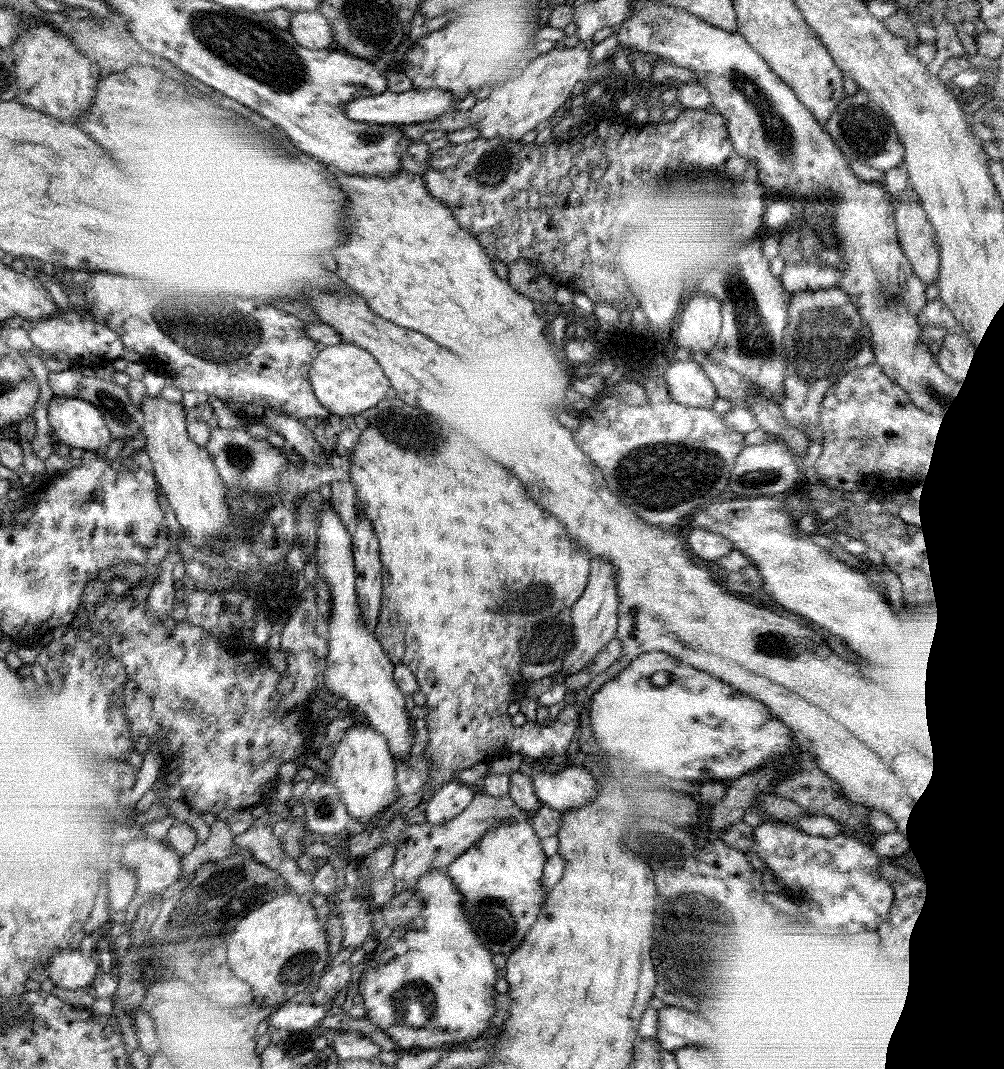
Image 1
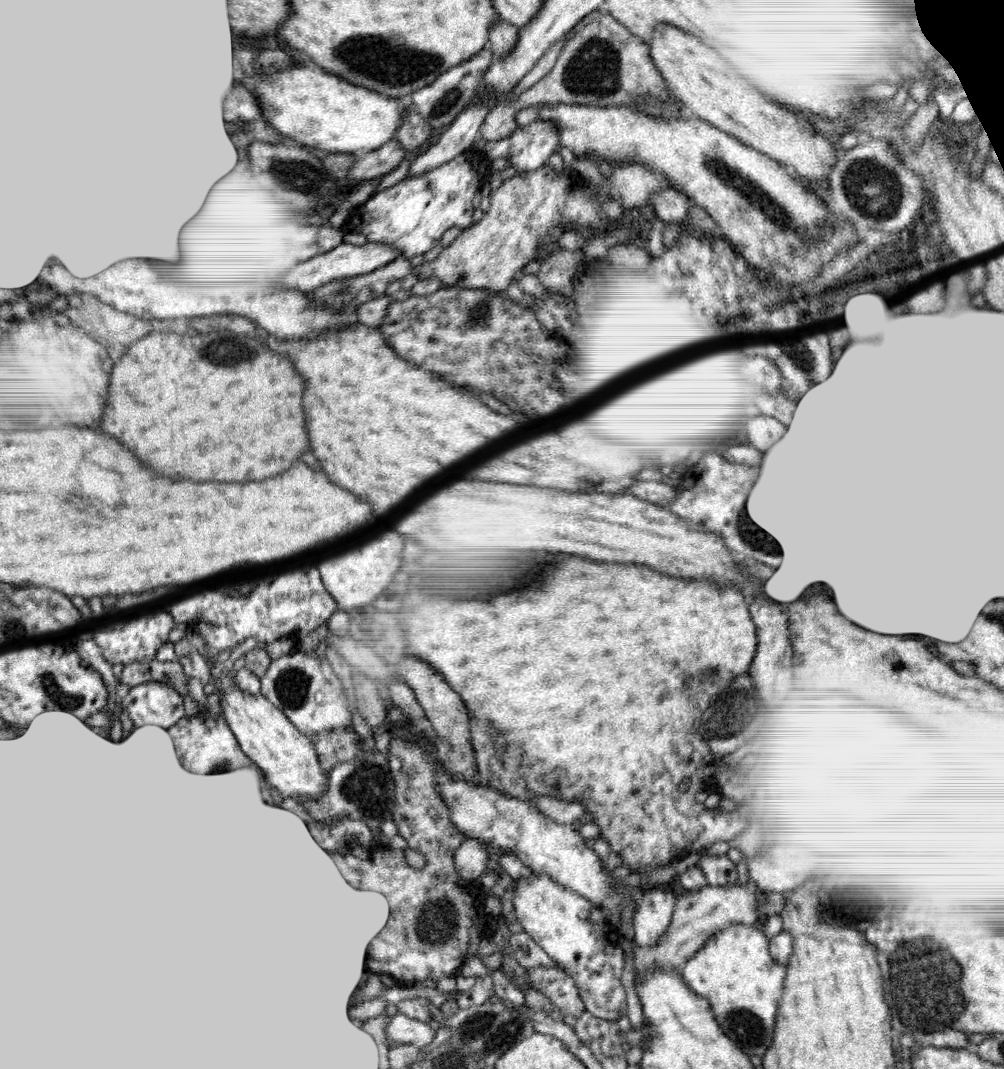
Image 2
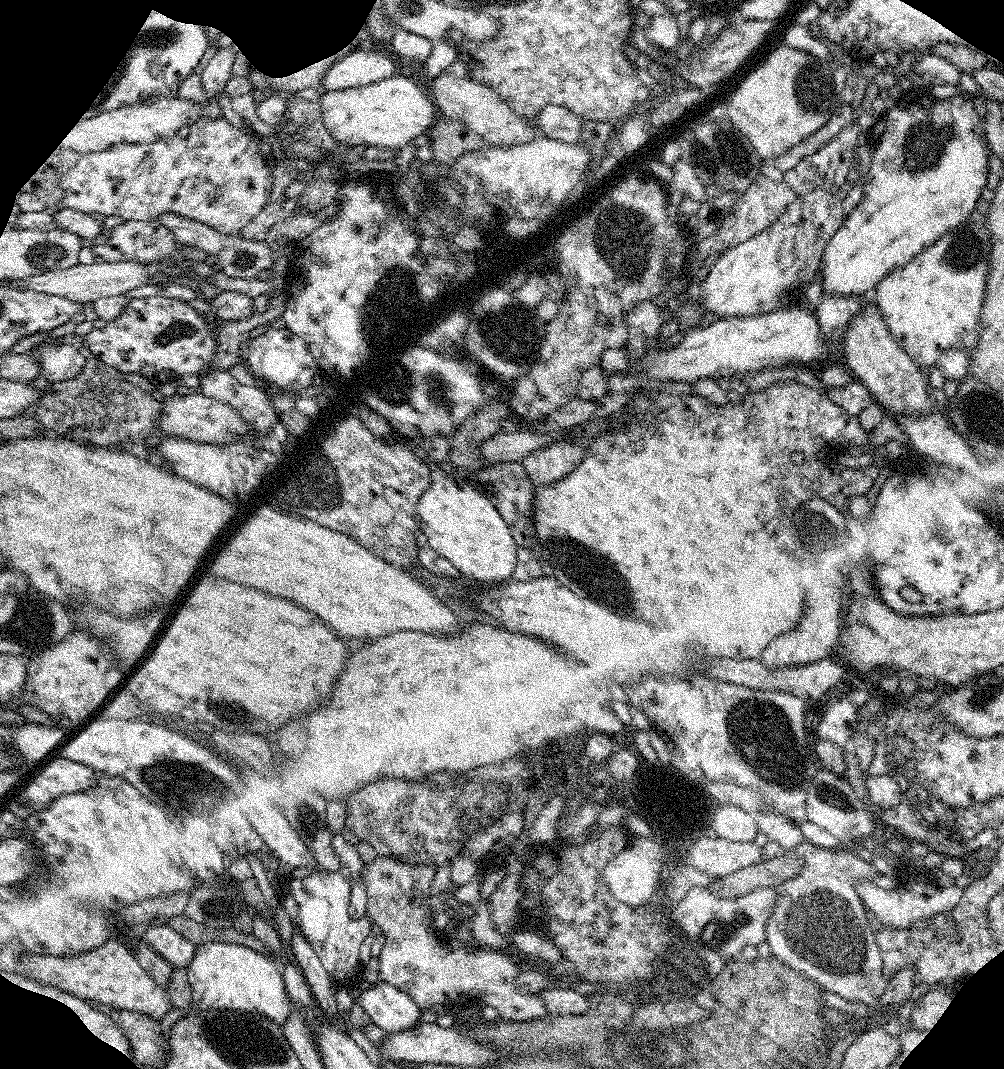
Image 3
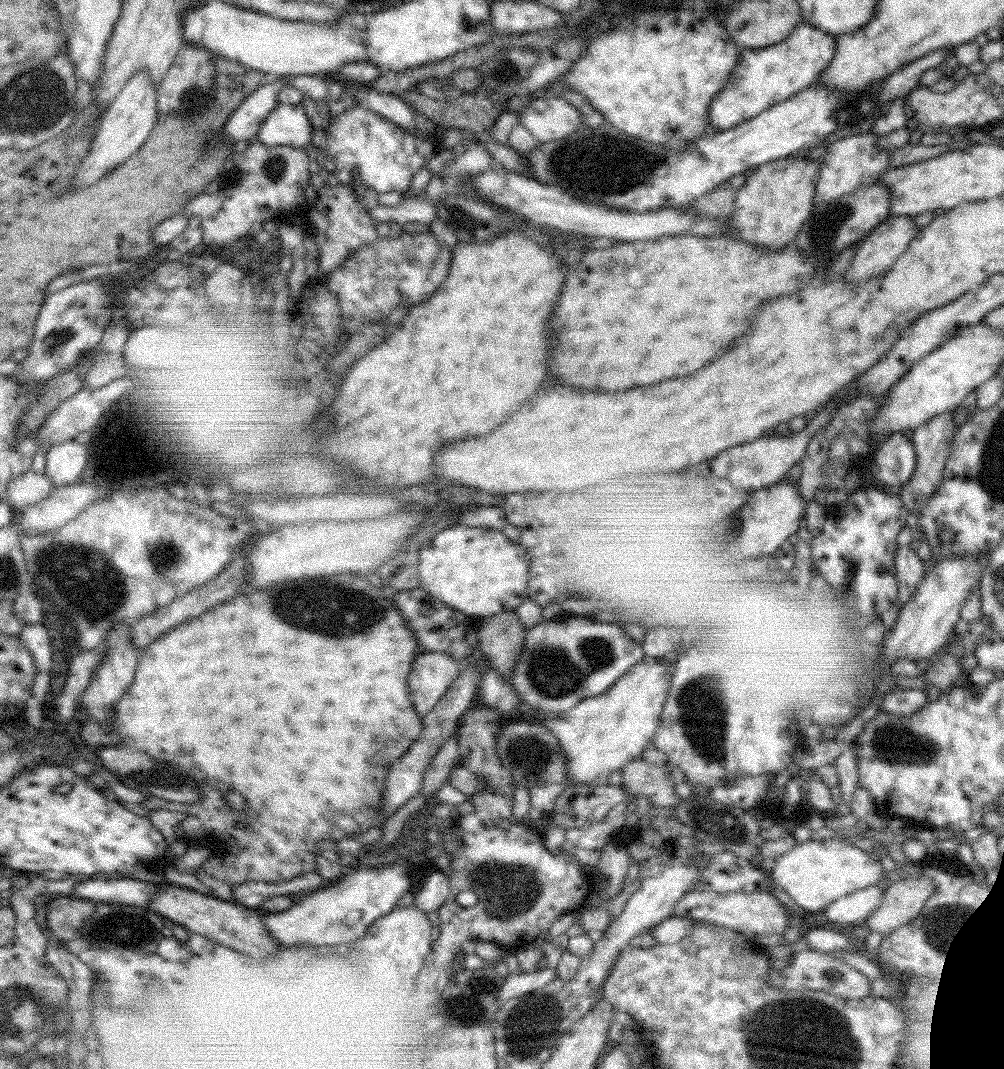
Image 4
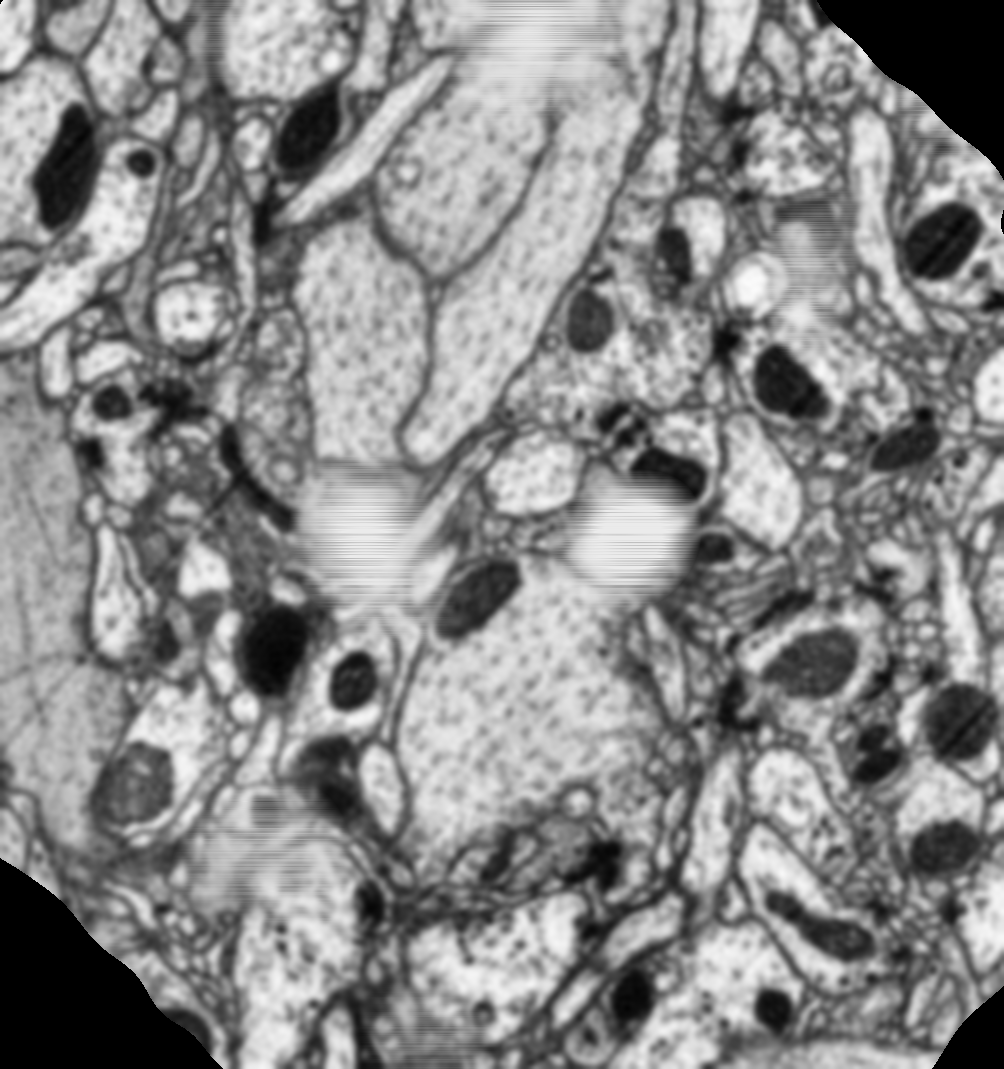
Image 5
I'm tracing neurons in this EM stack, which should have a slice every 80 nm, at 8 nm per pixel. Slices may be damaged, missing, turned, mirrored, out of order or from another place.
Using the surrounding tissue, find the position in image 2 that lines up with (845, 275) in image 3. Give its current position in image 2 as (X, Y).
(655, 968)

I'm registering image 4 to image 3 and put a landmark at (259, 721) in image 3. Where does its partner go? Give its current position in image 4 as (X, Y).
(578, 270)

